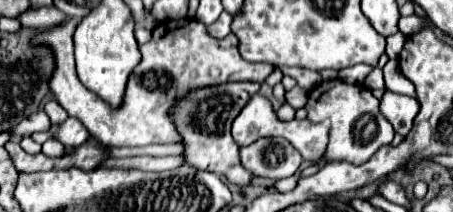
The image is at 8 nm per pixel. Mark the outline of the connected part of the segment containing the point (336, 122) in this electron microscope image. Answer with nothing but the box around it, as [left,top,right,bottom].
[304,79,394,163]

